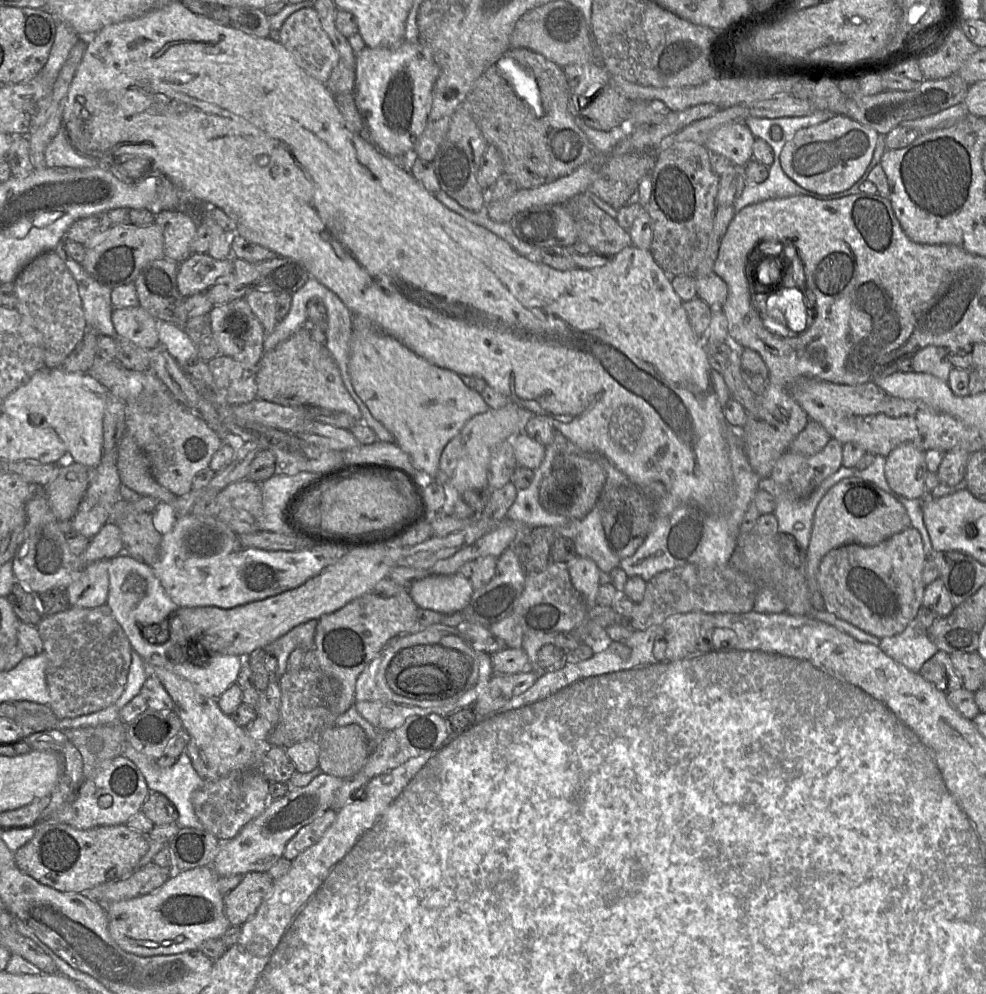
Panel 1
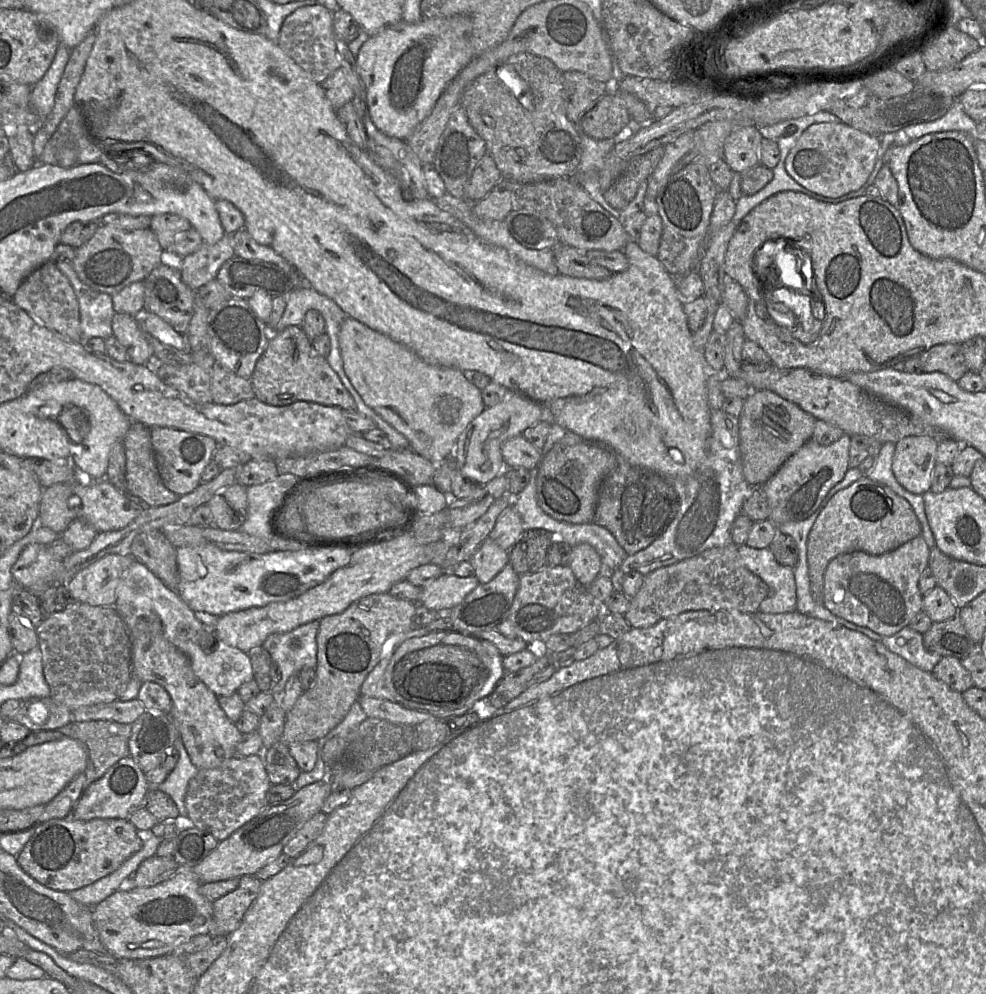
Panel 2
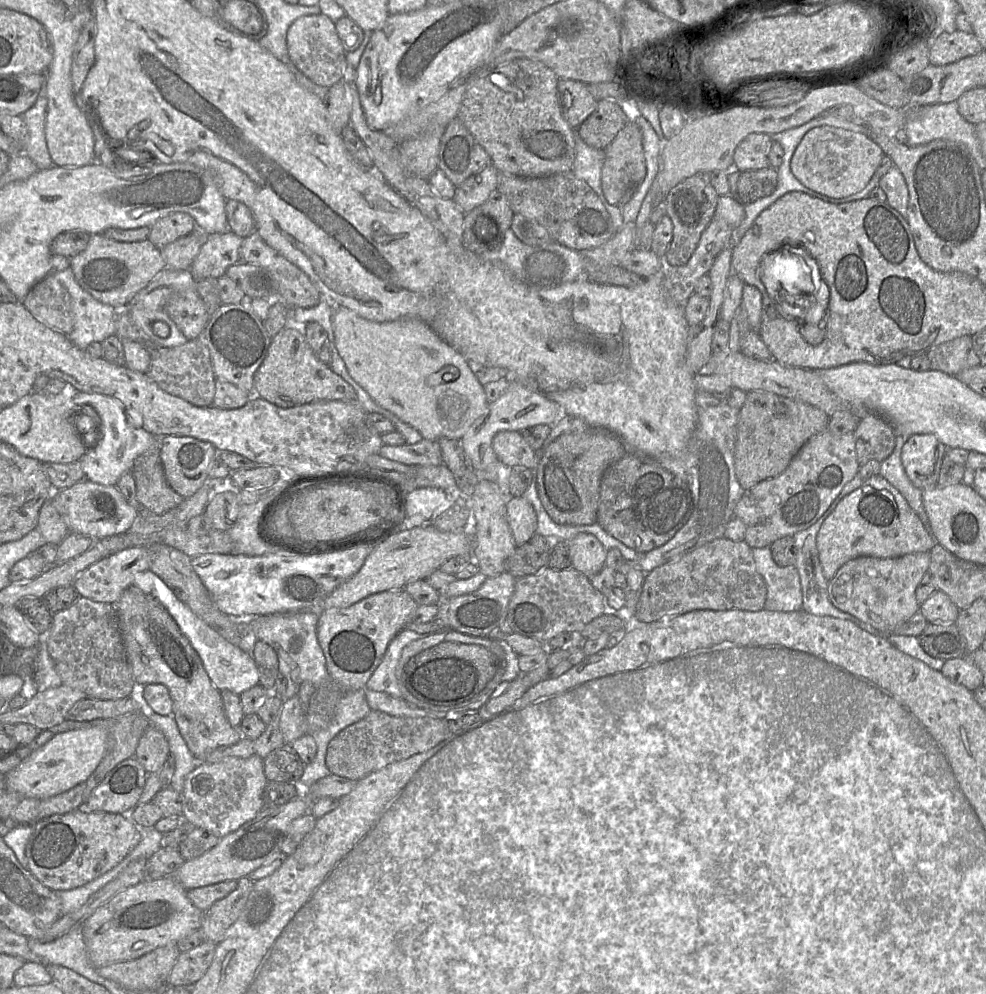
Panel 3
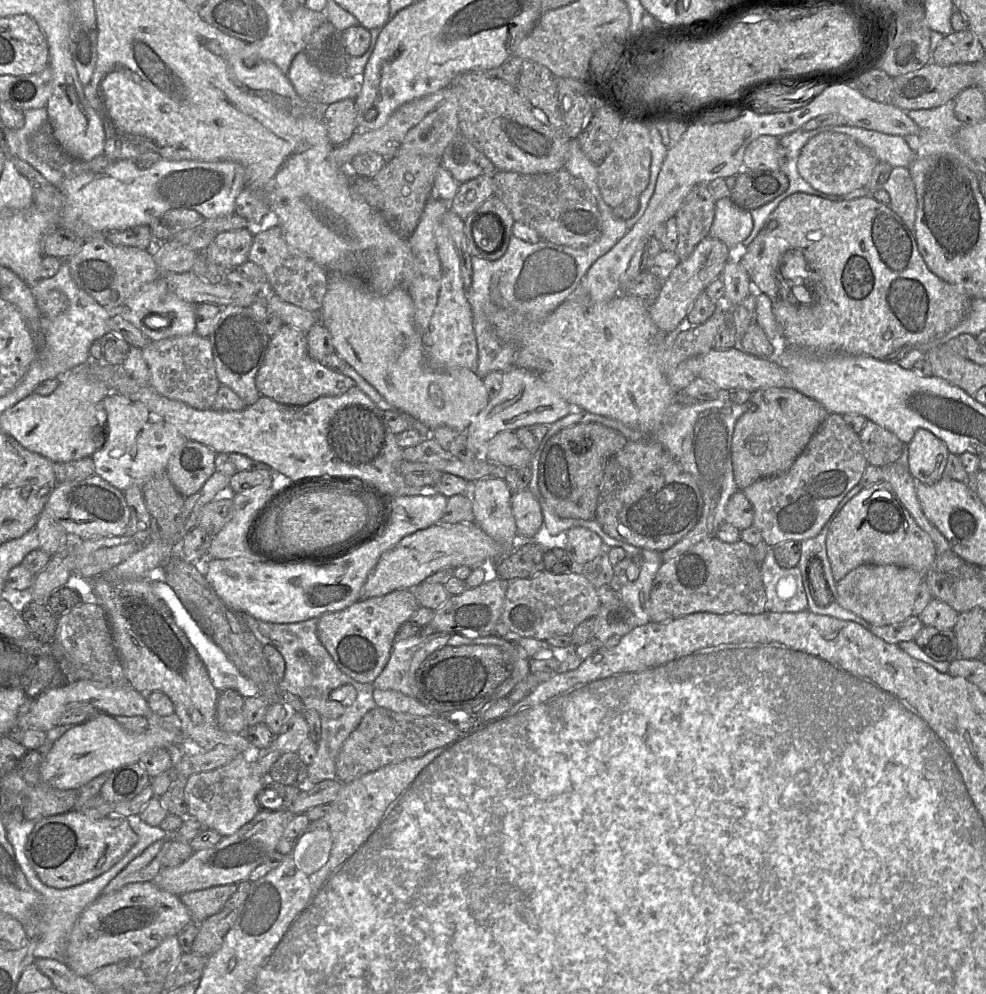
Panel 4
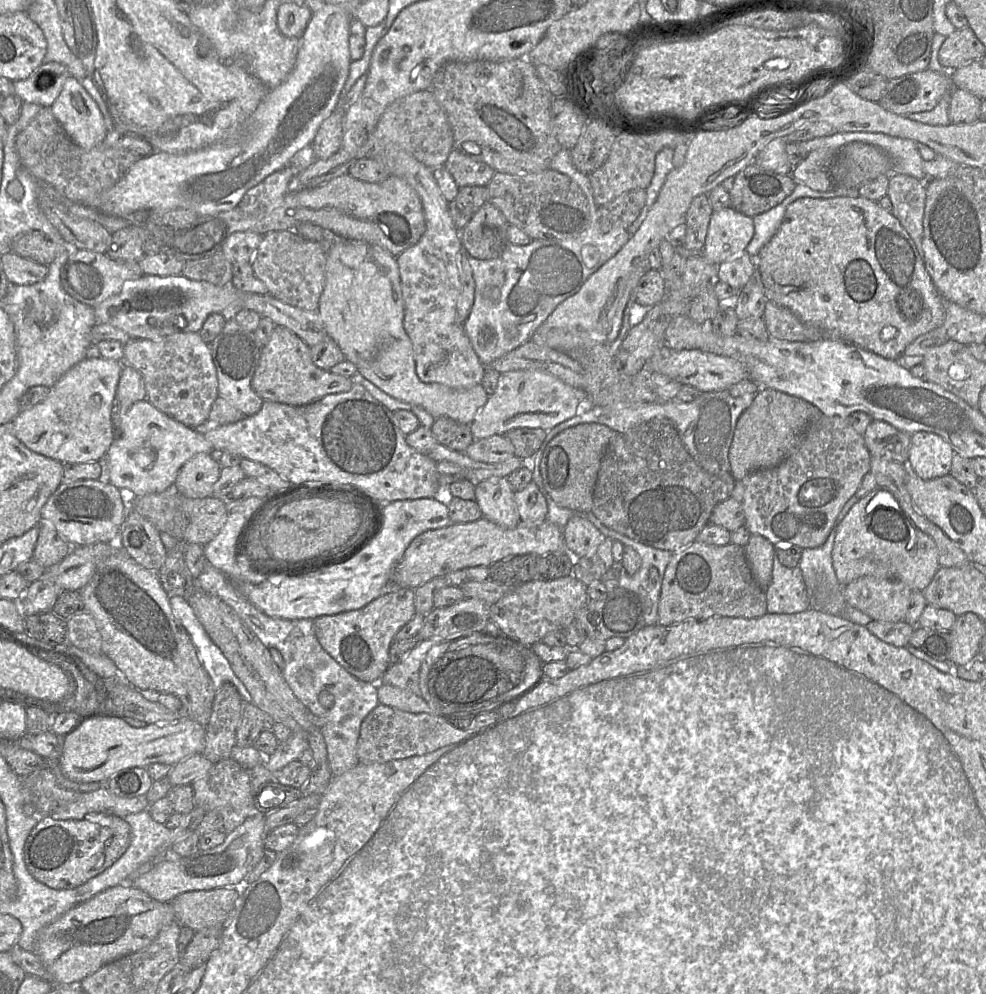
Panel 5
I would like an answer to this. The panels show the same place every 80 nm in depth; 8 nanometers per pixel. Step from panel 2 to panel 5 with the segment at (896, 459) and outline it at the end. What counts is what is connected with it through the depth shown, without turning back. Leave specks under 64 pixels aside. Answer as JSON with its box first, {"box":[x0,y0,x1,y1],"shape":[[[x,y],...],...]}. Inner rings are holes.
{"box":[907,431,953,480],"shape":[[[918,431],[911,436],[907,463],[919,478],[932,480],[950,473],[953,455],[942,437]]]}

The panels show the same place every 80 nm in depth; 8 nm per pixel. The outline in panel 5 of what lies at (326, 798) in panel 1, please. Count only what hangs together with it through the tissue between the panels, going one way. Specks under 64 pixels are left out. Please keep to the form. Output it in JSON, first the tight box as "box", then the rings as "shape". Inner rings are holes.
{"box":[130,813,268,902],"shape":[[[255,813],[228,832],[220,845],[208,850],[197,850],[187,857],[170,857],[130,884],[159,902],[171,902],[178,895],[189,891],[237,886],[263,856],[264,839],[268,833],[265,830],[265,818],[265,814]]]}

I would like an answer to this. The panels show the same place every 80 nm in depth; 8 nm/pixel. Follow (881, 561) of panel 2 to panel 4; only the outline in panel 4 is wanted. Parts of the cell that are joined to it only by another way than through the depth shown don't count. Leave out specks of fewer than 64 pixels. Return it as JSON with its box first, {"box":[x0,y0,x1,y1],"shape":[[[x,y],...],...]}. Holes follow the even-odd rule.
{"box":[836,565,925,626],"shape":[[[861,565],[836,583],[838,604],[871,626],[896,624],[913,616],[915,594],[925,574],[894,565]]]}

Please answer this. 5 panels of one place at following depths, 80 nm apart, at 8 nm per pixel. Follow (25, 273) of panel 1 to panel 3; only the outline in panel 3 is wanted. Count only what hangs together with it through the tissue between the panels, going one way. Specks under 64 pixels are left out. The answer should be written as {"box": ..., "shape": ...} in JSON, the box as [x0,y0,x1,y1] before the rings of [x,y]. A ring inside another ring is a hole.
{"box":[22,273,75,336],"shape":[[[52,273],[34,285],[22,303],[46,326],[67,336],[72,332],[75,319],[71,296]]]}

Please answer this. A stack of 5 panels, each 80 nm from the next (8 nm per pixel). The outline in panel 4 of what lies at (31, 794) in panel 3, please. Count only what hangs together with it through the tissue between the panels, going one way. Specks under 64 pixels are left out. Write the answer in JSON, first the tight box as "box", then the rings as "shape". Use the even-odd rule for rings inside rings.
{"box":[40,713,187,789],"shape":[[[96,713],[85,722],[74,725],[53,742],[40,765],[40,776],[55,788],[78,789],[103,773],[139,762],[145,753],[153,749],[168,749],[184,741],[187,739],[181,731],[170,731],[161,726],[151,725],[144,733],[133,734],[125,730],[113,716]]]}

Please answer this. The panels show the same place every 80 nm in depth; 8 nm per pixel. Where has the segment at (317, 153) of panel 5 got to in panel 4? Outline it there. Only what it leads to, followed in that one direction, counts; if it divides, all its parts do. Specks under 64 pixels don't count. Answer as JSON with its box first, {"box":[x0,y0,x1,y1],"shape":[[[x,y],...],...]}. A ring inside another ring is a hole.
{"box":[323,99,355,147],"shape":[[[343,99],[323,106],[323,123],[333,147],[345,144],[355,133],[353,99]]]}

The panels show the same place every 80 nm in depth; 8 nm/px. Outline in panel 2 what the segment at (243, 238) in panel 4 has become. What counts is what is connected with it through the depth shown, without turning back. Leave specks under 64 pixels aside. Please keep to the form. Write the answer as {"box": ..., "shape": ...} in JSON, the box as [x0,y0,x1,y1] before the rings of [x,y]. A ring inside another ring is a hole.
{"box":[179,235,235,291],"shape":[[[231,235],[213,245],[204,244],[196,252],[179,260],[182,281],[193,291],[216,279],[222,265],[235,256]]]}

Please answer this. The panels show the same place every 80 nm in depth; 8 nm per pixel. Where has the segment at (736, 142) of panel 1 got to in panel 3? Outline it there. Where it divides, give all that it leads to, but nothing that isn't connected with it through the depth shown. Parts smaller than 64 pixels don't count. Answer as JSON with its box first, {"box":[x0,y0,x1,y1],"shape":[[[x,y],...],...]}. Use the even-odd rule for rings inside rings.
{"box":[733,133,772,172],"shape":[[[751,133],[737,146],[733,156],[733,169],[740,172],[770,167],[768,154],[772,137],[765,133]]]}

